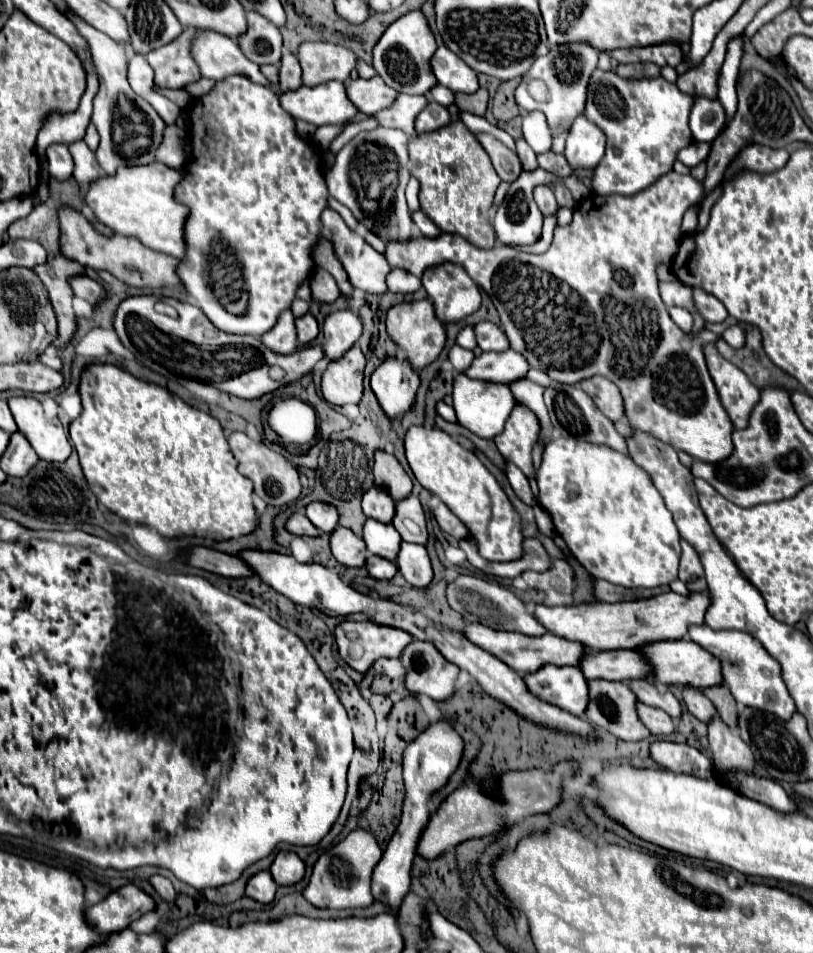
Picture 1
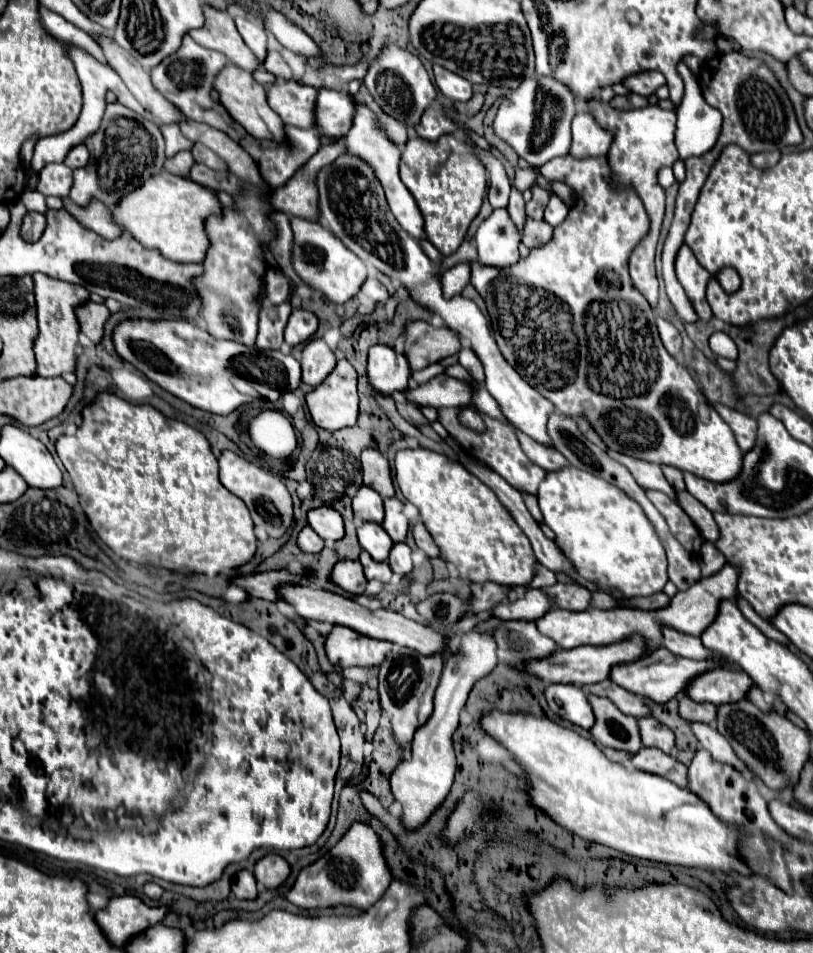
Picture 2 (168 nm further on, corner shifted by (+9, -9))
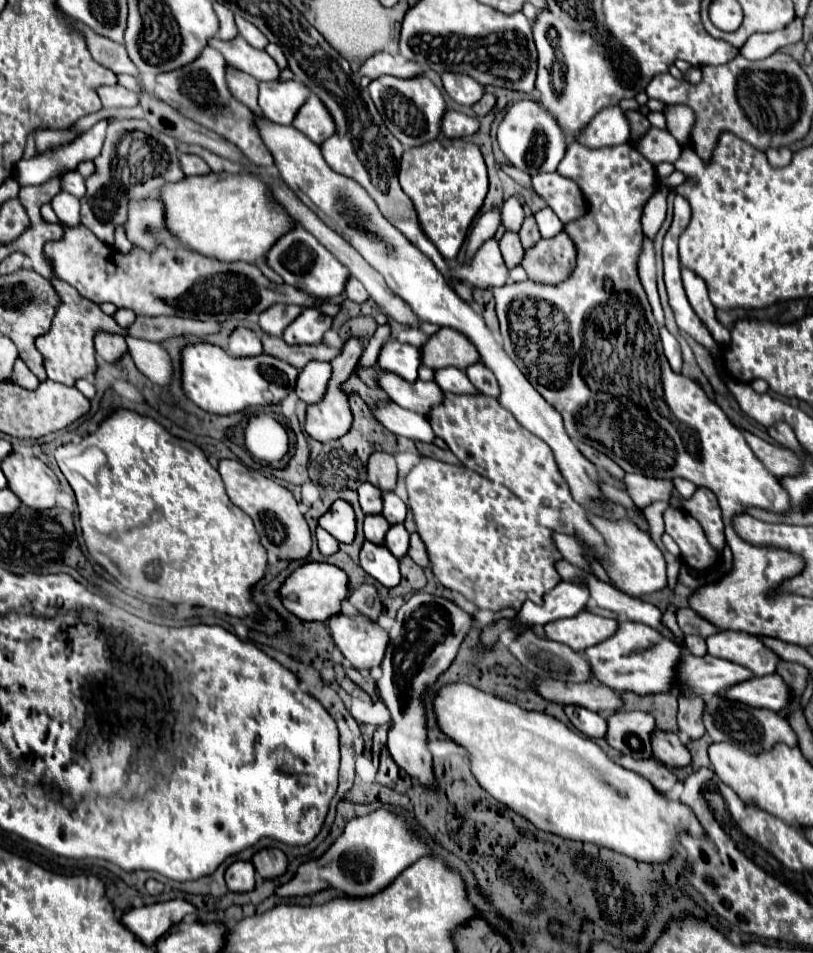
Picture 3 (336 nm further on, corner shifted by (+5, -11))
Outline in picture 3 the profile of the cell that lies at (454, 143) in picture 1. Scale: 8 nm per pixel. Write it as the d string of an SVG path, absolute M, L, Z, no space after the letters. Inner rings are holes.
M439 136L423 146L403 152L399 182L403 192L415 204L423 232L445 260L453 260L487 196L487 166L481 150L471 142Z

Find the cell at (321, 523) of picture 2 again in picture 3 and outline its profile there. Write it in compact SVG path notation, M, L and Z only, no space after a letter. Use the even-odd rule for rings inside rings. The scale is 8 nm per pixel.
M337 500L329 508L329 512L319 518L319 526L325 528L335 540L351 544L355 538L355 514L351 504L345 504L345 500Z

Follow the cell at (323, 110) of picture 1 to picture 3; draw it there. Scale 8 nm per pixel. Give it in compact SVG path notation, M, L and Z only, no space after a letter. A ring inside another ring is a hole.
M297 80L259 82L259 108L265 118L277 124L293 124L309 94L309 88Z

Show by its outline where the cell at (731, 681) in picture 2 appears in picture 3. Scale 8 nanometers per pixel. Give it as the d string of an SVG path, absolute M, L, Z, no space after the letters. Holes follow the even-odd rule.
M777 674L763 678L751 676L747 682L739 682L733 688L727 688L723 698L779 712L787 706L787 684L783 684Z

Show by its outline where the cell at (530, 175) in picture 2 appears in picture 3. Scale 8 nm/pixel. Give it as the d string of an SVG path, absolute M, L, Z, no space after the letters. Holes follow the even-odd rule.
M515 196L505 200L503 210L501 210L501 220L503 220L503 224L505 224L507 230L519 230L521 228L521 222L523 222L523 206L519 204L519 200Z

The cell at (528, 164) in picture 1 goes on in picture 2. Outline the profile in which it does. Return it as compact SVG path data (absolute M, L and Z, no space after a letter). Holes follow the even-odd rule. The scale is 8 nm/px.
M513 190L511 192L511 198L509 198L509 206L507 206L507 212L511 214L511 220L515 222L517 230L523 232L523 226L525 226L525 202L523 202L523 196L521 192Z

